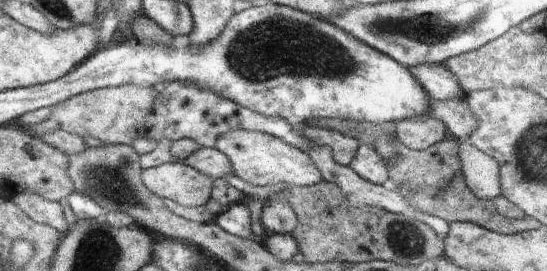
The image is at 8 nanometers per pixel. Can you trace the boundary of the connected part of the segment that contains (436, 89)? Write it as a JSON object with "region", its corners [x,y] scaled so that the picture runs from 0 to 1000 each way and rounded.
{"region":[[[812,236],[759,240],[744,247],[744,262],[759,284],[759,299],[799,373],[828,373],[848,354],[834,284],[819,262]]]}

